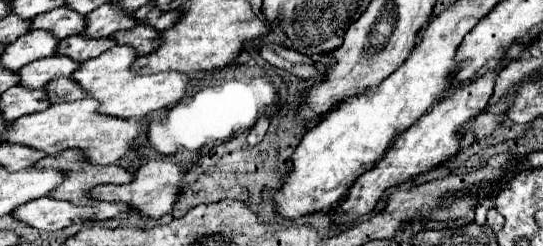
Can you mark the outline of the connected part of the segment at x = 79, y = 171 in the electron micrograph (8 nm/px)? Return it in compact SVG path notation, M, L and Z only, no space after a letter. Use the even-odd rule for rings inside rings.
M75 149L61 151L59 155L49 155L39 159L33 167L39 169L57 169L67 171L67 179L55 191L51 191L51 197L55 199L69 199L69 203L75 205L91 205L94 203L87 195L89 189L101 183L129 183L133 175L117 165L91 165L83 159L83 155Z

